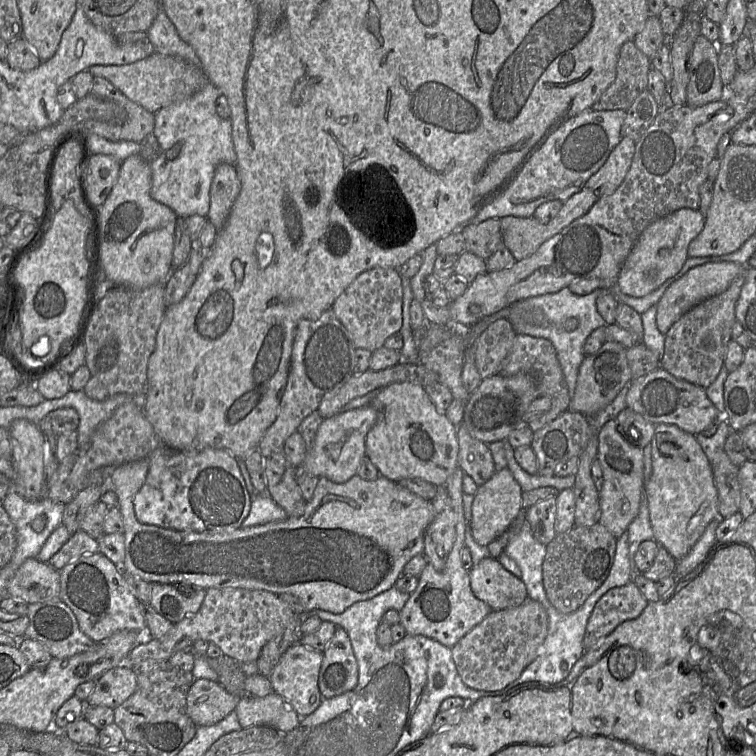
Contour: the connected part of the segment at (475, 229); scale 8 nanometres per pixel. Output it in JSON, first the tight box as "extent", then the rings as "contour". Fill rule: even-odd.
{"extent":[459,219,502,260],"contour":[[[499,219],[467,224],[459,230],[465,240],[465,250],[483,260],[487,260],[502,242]]]}

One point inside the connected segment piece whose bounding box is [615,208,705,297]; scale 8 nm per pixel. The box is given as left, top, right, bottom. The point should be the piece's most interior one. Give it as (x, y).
(661, 250)

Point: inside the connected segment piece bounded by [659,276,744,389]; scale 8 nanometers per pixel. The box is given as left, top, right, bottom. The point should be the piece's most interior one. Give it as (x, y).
(696, 345)

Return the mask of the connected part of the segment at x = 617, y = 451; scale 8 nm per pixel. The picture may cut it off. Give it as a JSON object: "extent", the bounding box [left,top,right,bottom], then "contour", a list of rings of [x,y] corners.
{"extent":[597,420,644,538],"contour":[[[616,420],[606,422],[597,432],[598,451],[603,484],[599,491],[600,515],[602,524],[615,538],[627,531],[629,524],[639,513],[644,488],[643,448],[626,441],[618,430]]]}

